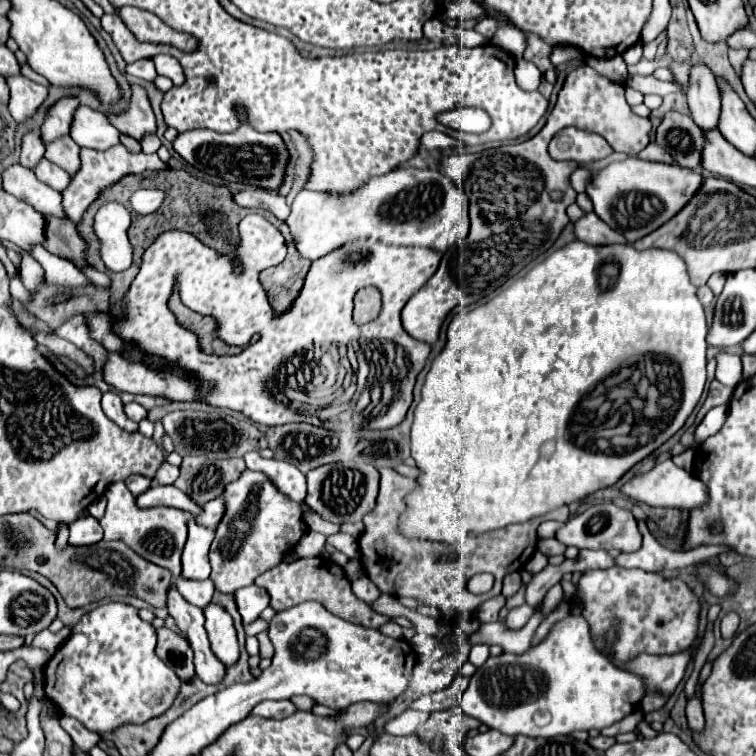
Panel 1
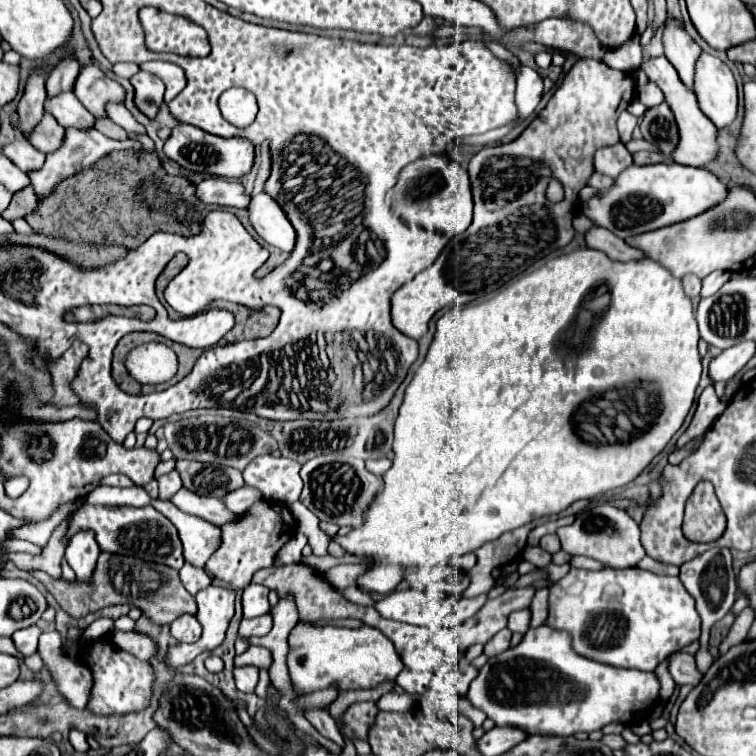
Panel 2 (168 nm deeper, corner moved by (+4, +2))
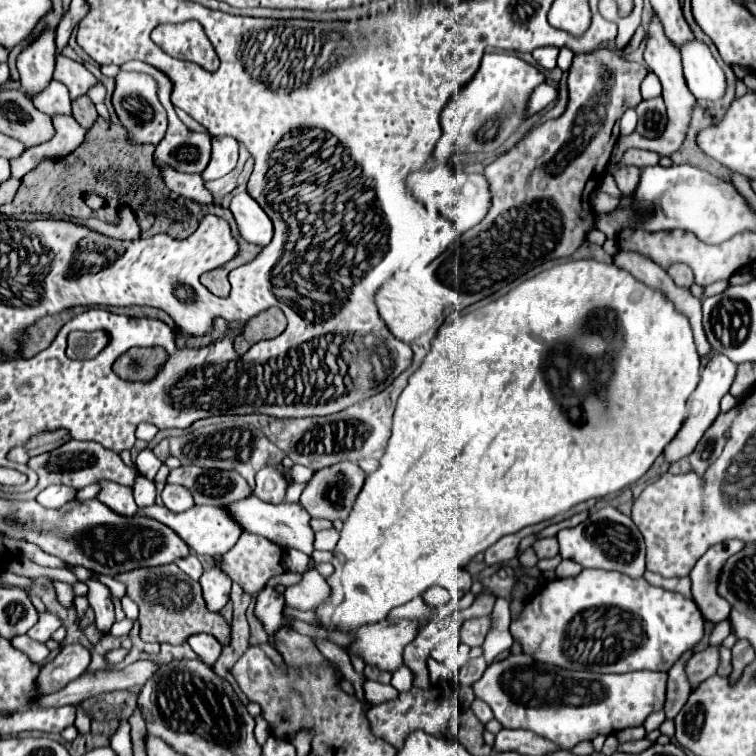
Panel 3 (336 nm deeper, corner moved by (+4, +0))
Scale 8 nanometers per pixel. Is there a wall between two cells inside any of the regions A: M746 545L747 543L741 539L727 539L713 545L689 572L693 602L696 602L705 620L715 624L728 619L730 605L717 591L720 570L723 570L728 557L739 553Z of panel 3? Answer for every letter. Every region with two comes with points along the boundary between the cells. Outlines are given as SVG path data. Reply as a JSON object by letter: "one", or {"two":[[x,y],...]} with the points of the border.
{"A":"one"}

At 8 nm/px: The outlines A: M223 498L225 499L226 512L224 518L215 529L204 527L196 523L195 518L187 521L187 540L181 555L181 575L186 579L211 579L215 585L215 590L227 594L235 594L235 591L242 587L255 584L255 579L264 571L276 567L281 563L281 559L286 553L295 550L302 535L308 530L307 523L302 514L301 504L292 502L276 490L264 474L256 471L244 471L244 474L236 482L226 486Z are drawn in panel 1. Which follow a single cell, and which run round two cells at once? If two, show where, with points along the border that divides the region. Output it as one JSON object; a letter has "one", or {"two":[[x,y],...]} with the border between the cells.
{"A":{"two":[[215,529],[214,538],[208,551],[209,577]]}}

